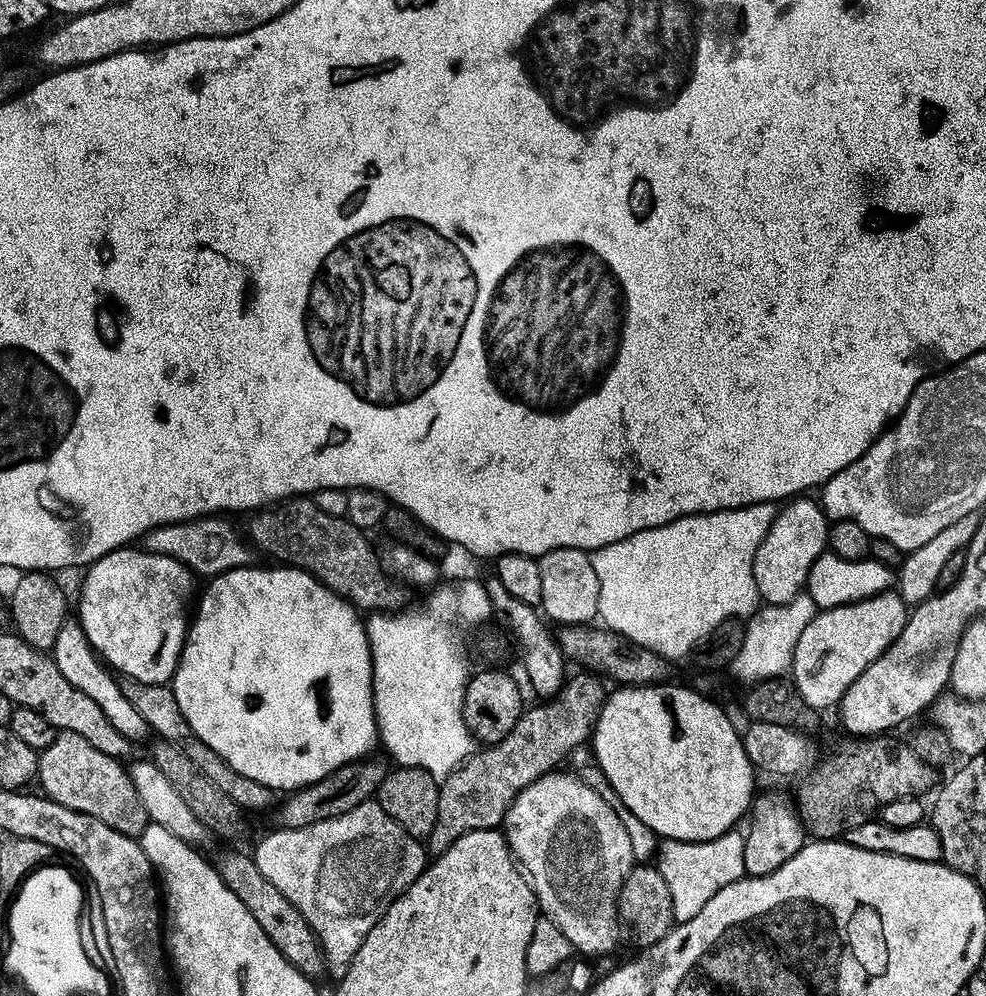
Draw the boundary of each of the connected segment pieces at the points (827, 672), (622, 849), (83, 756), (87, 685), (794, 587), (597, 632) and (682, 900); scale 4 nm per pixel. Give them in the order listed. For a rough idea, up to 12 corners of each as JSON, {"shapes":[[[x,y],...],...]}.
{"shapes":[[[899,591],[817,611],[790,680],[835,705],[898,638]],[[547,772],[504,815],[543,919],[581,957],[620,940],[637,863],[619,814]],[[57,731],[39,753],[47,799],[139,838],[129,769]],[[79,619],[64,621],[50,655],[133,742],[150,729]],[[792,498],[754,558],[765,605],[793,603],[828,548],[819,503]],[[565,624],[560,651],[620,686],[669,679],[665,657],[611,628]],[[745,833],[661,839],[676,920],[745,875]]]}

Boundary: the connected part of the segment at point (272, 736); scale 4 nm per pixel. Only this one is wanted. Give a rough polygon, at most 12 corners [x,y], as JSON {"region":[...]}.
{"region":[[302,568],[207,581],[172,693],[273,790],[377,747],[361,613]]}

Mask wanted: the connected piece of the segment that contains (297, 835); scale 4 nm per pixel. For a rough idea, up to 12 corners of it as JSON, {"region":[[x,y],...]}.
{"region":[[374,798],[277,827],[258,870],[320,939],[327,975],[424,873]]}

